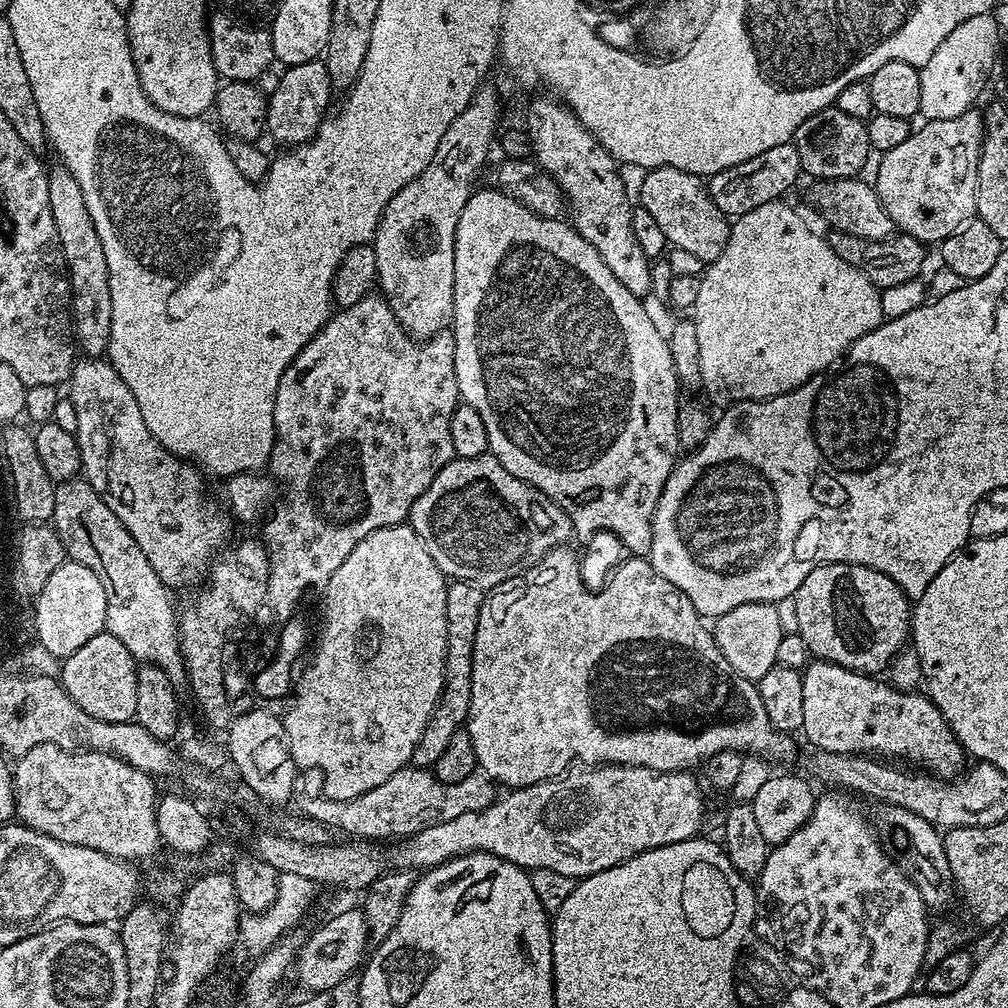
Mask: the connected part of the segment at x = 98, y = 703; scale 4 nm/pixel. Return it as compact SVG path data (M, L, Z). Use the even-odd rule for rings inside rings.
M107 630L94 634L86 646L74 650L74 654L63 657L64 664L58 671L58 679L64 685L66 694L78 702L90 718L98 718L102 722L129 722L136 715L138 706L138 682L136 681L136 670L138 662L110 634Z

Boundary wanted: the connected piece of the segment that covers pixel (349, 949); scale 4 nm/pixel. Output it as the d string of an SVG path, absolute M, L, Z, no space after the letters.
M359 907L348 908L345 912L330 917L304 945L299 945L294 976L296 972L301 986L308 988L304 990L309 993L330 990L330 986L338 986L342 978L353 975L365 963L369 951L368 939L370 933L363 911Z

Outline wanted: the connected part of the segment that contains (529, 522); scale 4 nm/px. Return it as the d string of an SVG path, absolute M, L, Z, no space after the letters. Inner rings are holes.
M491 454L469 460L452 459L414 502L407 523L412 525L417 538L424 543L430 558L434 558L445 577L483 582L488 586L503 584L505 580L539 565L549 552L567 545L568 539L574 536L570 518L562 508L525 480L514 478L514 474L503 468Z

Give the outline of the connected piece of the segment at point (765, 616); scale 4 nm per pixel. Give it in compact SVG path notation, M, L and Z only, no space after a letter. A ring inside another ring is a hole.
M747 603L736 606L726 614L715 619L712 633L715 644L723 657L738 674L753 682L759 682L777 664L776 653L785 635L779 609L766 603Z

